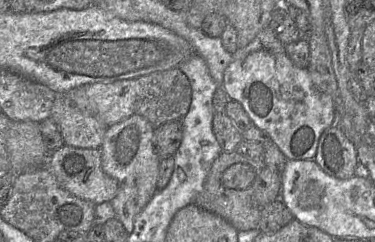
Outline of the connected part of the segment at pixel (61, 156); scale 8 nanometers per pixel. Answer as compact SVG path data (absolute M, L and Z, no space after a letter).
M63 145L50 153L48 167L65 190L94 205L111 202L118 193L117 181L108 176L102 169L100 148L87 149Z

